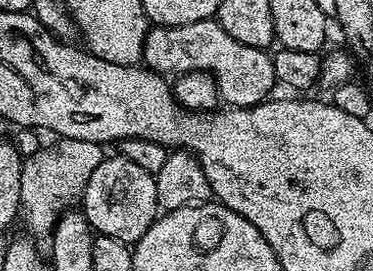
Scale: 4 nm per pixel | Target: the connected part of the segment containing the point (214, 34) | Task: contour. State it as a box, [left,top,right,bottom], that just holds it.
[144,18,278,107]

